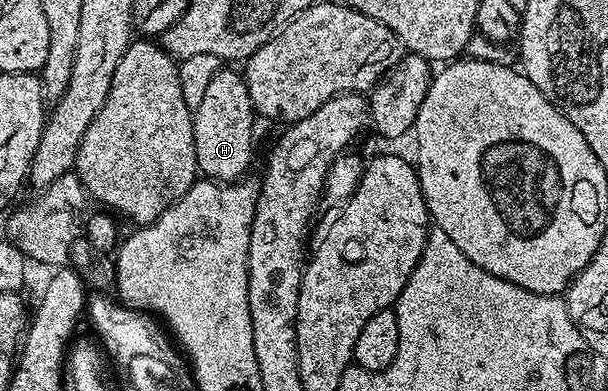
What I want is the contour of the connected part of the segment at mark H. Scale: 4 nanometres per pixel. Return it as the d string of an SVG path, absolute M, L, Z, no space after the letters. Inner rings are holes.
M220 70L217 74L213 74L213 78L209 81L209 86L205 89L205 94L201 98L201 106L193 109L191 121L193 122L193 146L195 147L195 167L206 179L216 182L238 182L248 175L247 167L251 164L251 143L255 140L255 132L251 127L257 121L257 113L255 107L251 105L251 99L247 93L247 84L243 81L242 75L238 71L227 72L227 70Z

